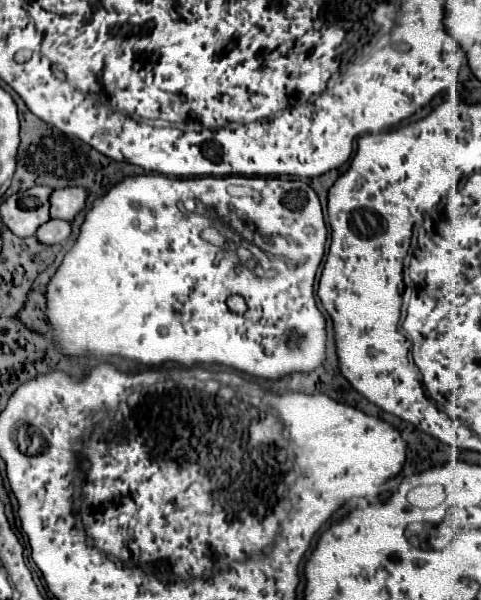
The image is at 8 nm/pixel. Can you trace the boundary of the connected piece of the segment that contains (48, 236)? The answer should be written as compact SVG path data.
M51 219L47 225L39 227L37 239L47 245L59 245L71 237L71 223L63 219Z

